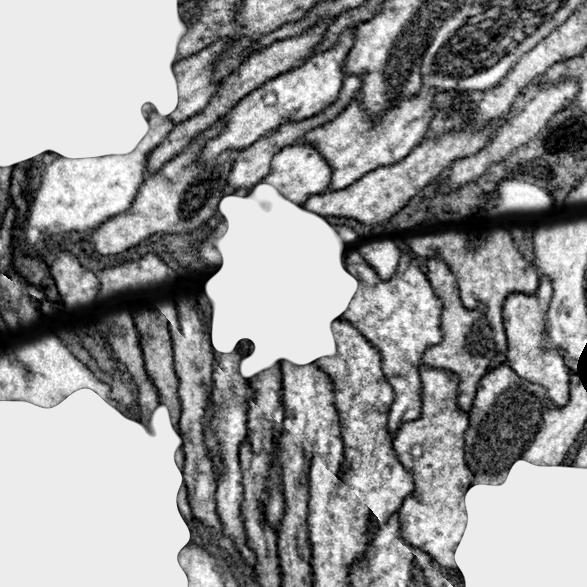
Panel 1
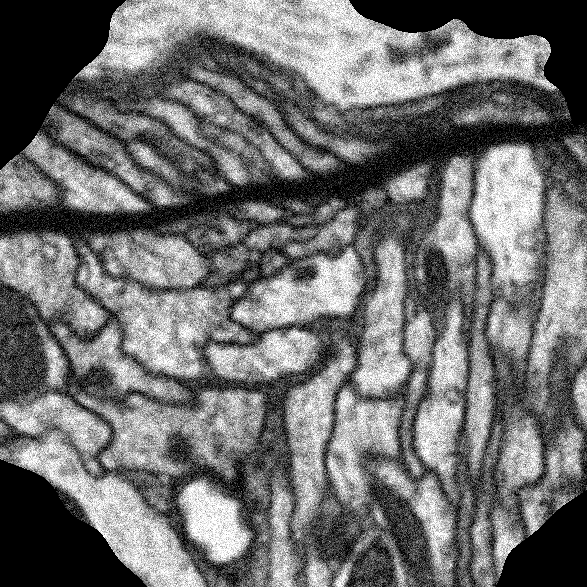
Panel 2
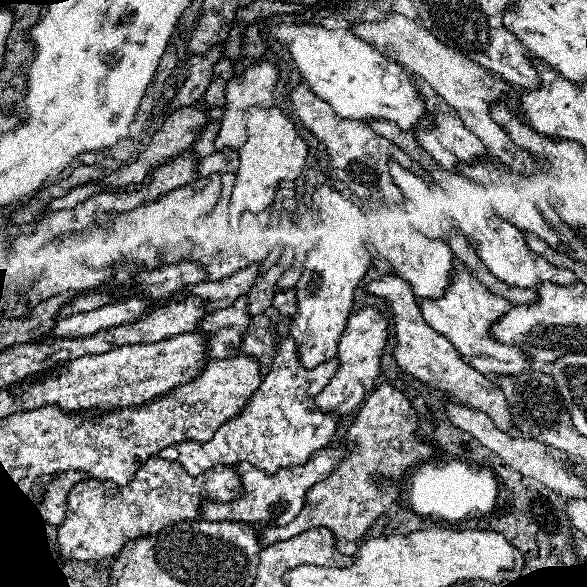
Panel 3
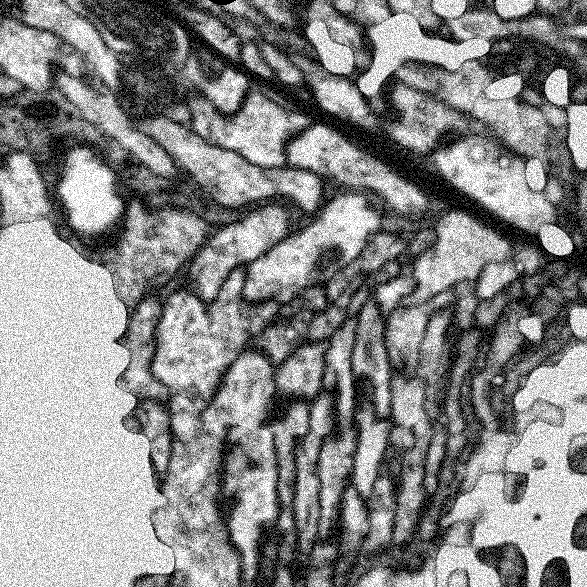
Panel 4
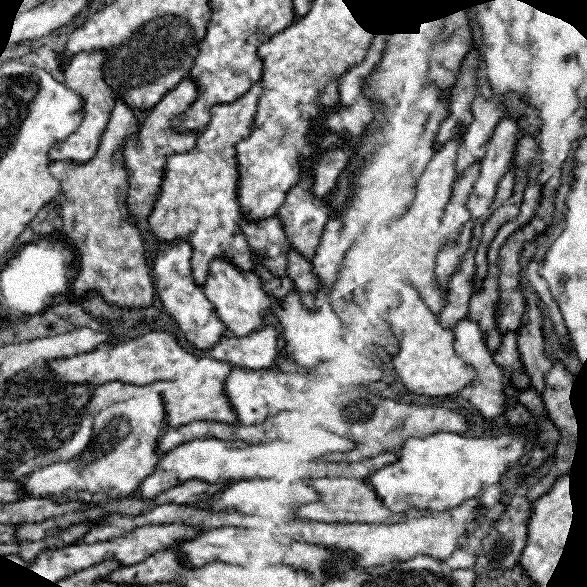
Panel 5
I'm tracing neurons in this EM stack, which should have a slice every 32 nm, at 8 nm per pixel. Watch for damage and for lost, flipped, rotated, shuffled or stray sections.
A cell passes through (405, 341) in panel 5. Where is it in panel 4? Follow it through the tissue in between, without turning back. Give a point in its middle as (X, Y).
(465, 240)

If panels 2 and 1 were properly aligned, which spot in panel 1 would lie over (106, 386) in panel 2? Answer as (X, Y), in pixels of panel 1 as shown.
(477, 333)

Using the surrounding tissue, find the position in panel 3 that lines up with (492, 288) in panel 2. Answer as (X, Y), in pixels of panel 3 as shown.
(411, 138)

